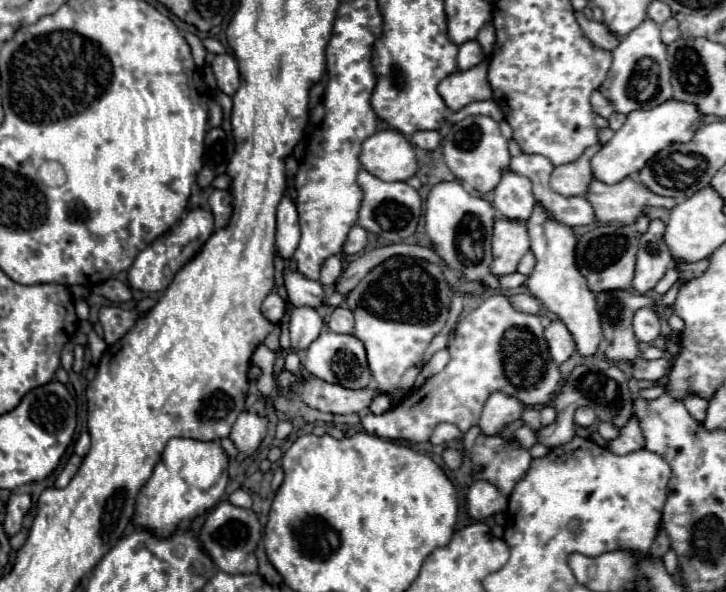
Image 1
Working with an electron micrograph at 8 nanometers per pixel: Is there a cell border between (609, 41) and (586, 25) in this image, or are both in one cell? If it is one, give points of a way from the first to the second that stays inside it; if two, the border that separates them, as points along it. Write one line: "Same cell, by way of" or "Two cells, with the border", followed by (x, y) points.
Same cell, by way of (596, 36)

